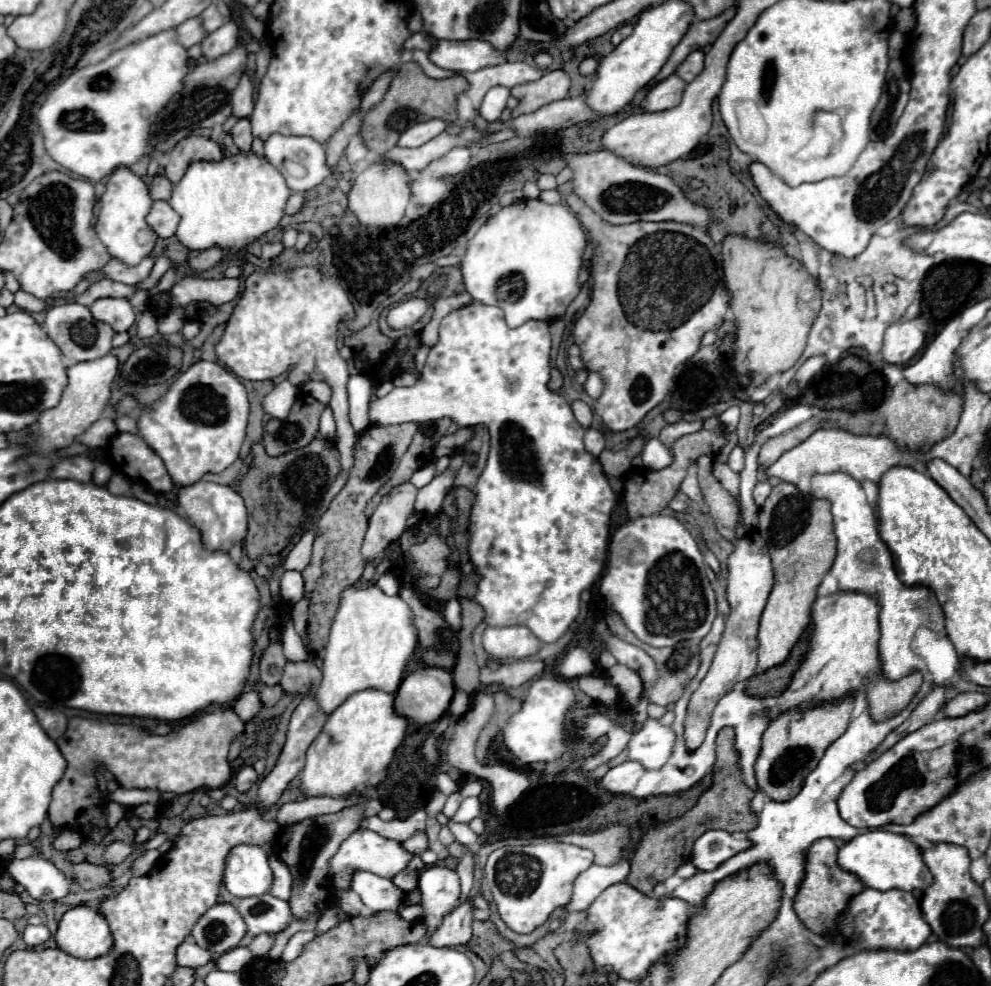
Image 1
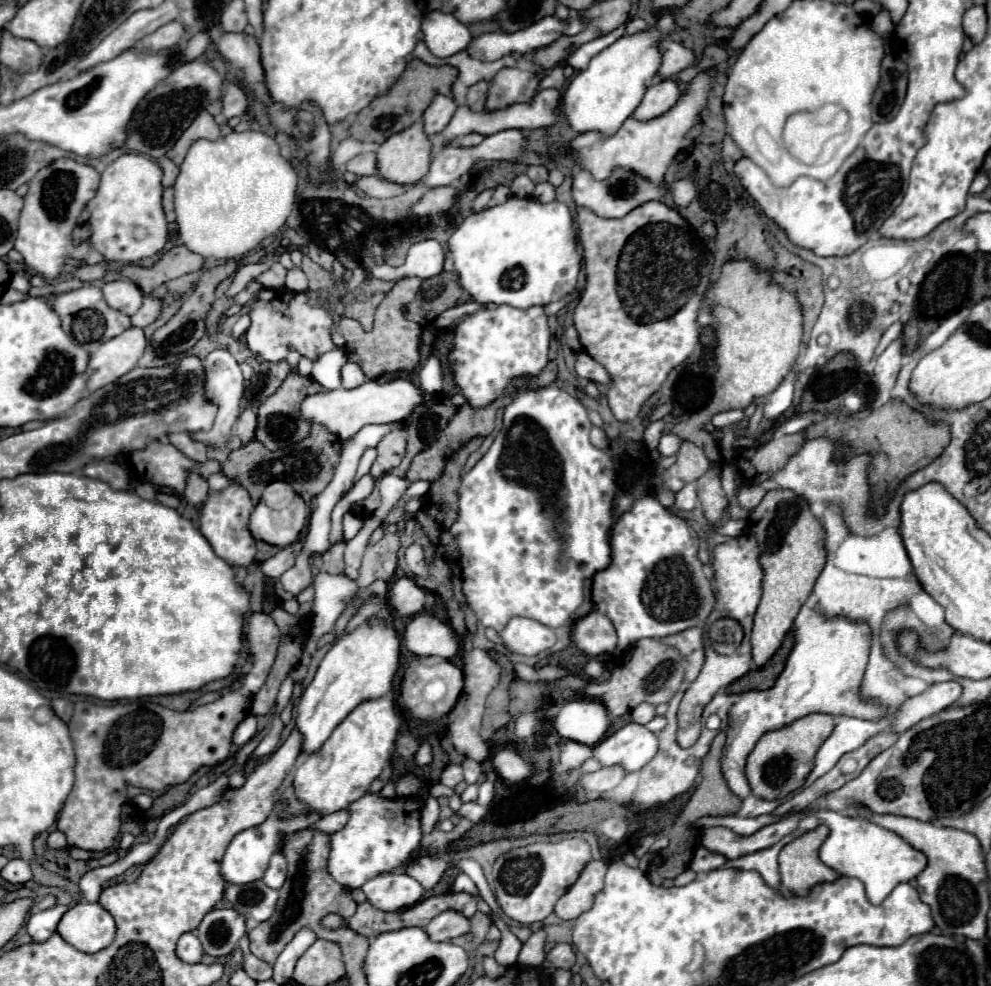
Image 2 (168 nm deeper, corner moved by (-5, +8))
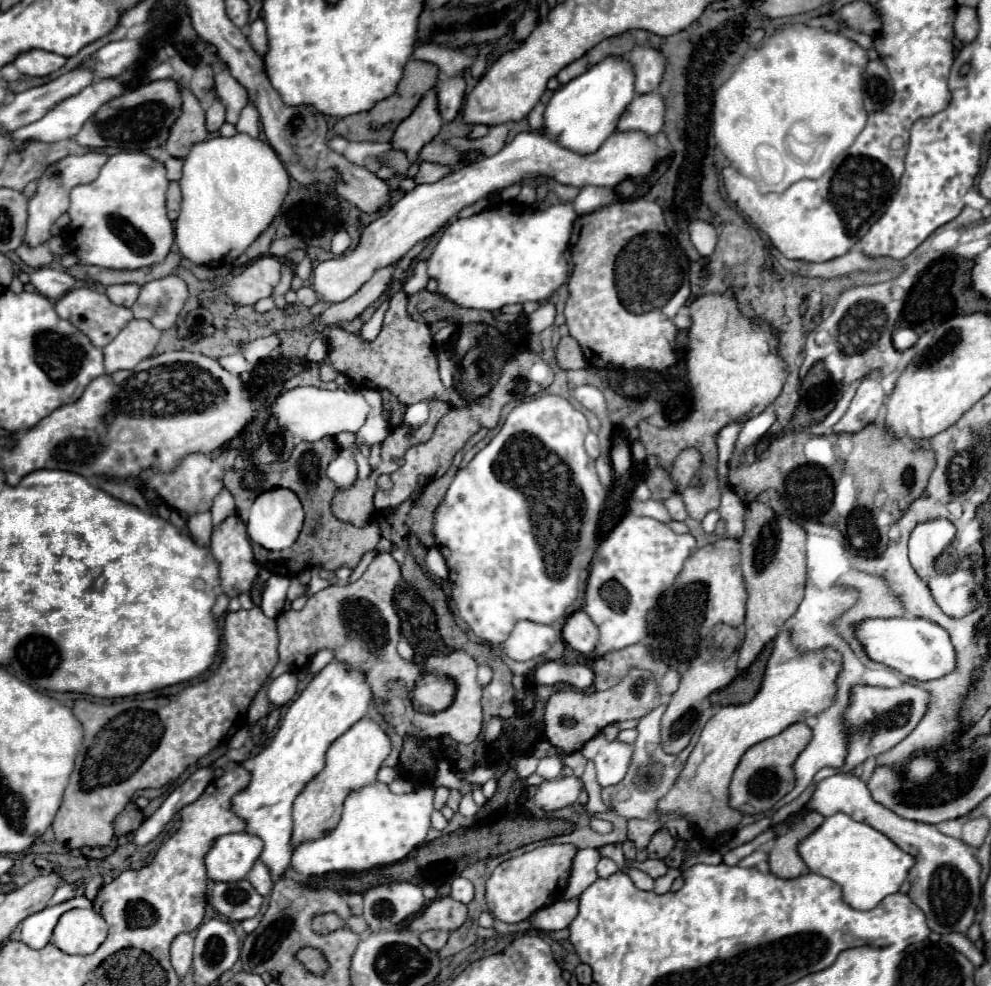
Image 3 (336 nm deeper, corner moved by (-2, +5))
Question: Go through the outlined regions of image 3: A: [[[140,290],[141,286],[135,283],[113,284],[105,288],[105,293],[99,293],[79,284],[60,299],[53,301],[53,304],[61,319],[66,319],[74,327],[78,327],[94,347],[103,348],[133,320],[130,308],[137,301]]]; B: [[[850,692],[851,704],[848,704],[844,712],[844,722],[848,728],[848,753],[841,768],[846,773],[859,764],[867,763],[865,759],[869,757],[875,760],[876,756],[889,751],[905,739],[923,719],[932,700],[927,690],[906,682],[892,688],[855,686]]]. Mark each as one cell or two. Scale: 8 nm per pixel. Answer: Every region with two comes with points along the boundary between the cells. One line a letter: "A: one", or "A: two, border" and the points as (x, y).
A: two, border (105, 293), (115, 304), (129, 308)
B: one

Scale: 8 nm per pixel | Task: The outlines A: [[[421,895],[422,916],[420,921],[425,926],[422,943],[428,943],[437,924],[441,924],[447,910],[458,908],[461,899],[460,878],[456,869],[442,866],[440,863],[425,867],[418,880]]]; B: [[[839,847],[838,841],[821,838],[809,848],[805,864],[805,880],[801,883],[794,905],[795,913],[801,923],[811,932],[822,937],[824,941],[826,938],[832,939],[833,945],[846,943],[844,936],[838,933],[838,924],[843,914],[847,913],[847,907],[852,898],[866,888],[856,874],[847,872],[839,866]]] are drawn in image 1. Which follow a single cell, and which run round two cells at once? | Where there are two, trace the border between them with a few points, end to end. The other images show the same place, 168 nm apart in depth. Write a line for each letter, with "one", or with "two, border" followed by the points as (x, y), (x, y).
A: one
B: one

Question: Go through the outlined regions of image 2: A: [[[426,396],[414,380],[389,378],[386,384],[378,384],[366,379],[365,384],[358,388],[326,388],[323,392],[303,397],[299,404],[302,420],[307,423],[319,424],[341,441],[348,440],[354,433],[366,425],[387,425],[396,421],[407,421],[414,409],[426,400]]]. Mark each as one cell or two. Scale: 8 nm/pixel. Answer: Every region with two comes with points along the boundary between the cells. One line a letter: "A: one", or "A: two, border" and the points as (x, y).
A: one

